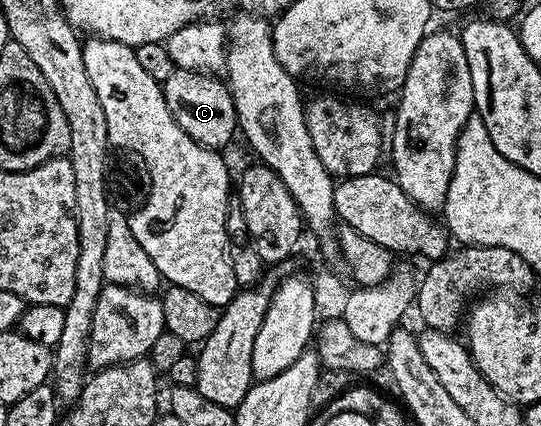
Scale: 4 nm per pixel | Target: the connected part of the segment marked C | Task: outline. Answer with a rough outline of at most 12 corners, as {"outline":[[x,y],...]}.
{"outline":[[177,68],[162,89],[190,140],[220,152],[237,137],[217,75]]}

